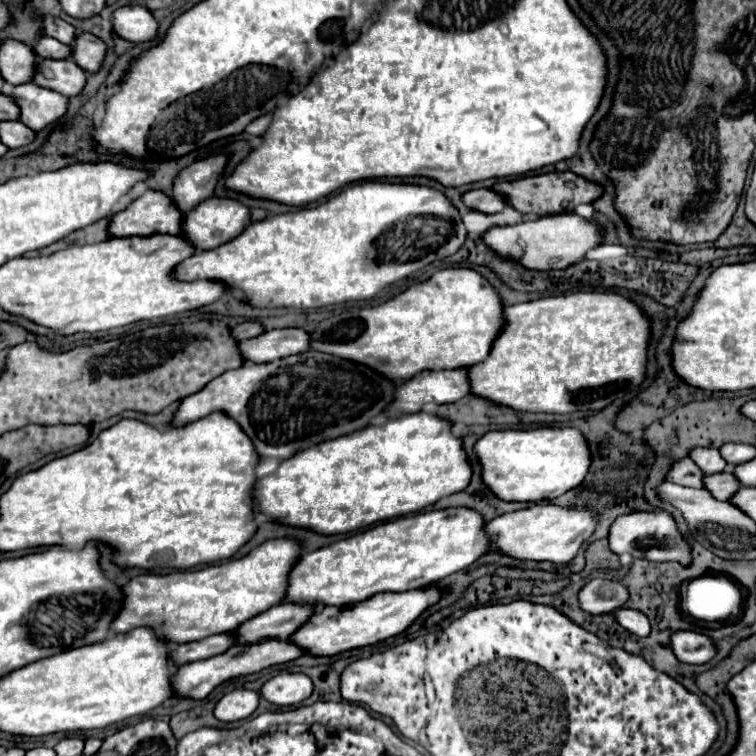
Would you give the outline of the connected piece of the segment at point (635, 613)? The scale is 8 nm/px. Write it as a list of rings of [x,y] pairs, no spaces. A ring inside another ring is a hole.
[[[619,608],[619,610],[613,612],[613,616],[615,616],[615,622],[621,624],[621,628],[625,628],[627,632],[631,632],[635,636],[647,636],[651,632],[649,618],[639,610]]]

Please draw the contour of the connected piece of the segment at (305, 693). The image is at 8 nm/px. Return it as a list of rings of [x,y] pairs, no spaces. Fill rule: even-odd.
[[[279,674],[263,684],[261,698],[275,706],[295,706],[307,700],[313,692],[313,684],[305,674]]]

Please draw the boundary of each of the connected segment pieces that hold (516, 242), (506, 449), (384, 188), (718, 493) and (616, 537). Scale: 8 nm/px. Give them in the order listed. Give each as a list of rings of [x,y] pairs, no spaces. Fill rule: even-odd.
[[[555,214],[555,216],[543,216],[543,218],[525,218],[519,224],[509,226],[491,226],[481,240],[497,252],[501,258],[521,264],[527,270],[563,270],[581,256],[599,246],[601,230],[597,224],[583,220],[575,214]]]
[[[575,428],[491,430],[479,438],[473,452],[481,464],[485,486],[503,502],[543,502],[577,488],[591,466],[585,436]]]
[[[359,182],[353,184],[349,188],[345,188],[343,192],[339,192],[337,196],[329,198],[327,202],[315,206],[315,208],[303,208],[297,212],[287,212],[287,214],[279,214],[279,216],[269,216],[261,222],[253,222],[249,224],[237,238],[233,238],[227,244],[221,244],[213,250],[203,250],[203,252],[195,252],[195,256],[187,258],[183,264],[179,264],[179,268],[175,268],[173,276],[175,280],[215,280],[225,284],[231,292],[241,290],[243,292],[243,300],[253,306],[253,308],[323,308],[329,304],[341,304],[341,302],[351,302],[351,300],[369,300],[373,298],[381,288],[407,278],[409,274],[425,268],[427,264],[435,262],[435,260],[443,260],[451,254],[455,254],[461,244],[465,242],[467,232],[465,226],[461,222],[459,212],[451,206],[451,202],[435,188],[427,188],[427,186],[413,186],[413,184],[385,184],[385,182]]]
[[[729,472],[703,476],[703,488],[707,488],[707,492],[711,492],[711,496],[717,500],[729,500],[739,490],[739,486],[739,480],[735,480],[735,476]]]
[[[631,512],[619,516],[609,528],[609,548],[615,554],[631,554],[633,558],[645,558],[653,562],[675,560],[679,564],[691,564],[691,550],[685,544],[681,532],[677,530],[675,520],[667,512]]]

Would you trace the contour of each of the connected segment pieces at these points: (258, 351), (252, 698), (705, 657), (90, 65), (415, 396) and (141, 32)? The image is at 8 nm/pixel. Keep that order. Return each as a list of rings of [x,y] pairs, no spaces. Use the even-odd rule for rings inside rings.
[[[283,328],[259,334],[239,342],[239,354],[245,362],[271,362],[283,356],[293,356],[309,348],[309,336],[299,328]]]
[[[233,690],[229,694],[225,694],[213,714],[217,720],[221,722],[237,722],[237,720],[245,720],[249,718],[255,708],[257,708],[257,702],[259,702],[259,694],[253,692],[253,690]]]
[[[681,630],[671,634],[671,648],[675,656],[685,664],[705,664],[715,656],[715,644],[709,636],[693,632],[693,630]]]
[[[81,32],[75,36],[71,56],[73,56],[75,64],[79,64],[79,68],[83,68],[85,72],[87,70],[97,72],[105,58],[105,44],[97,36]]]
[[[467,370],[421,372],[415,378],[399,384],[395,400],[387,408],[387,416],[421,412],[423,404],[451,404],[469,394]]]
[[[123,6],[113,12],[113,32],[129,42],[147,42],[157,32],[157,20],[145,6]]]

